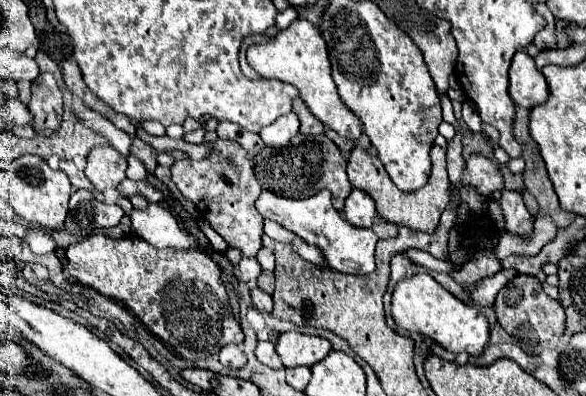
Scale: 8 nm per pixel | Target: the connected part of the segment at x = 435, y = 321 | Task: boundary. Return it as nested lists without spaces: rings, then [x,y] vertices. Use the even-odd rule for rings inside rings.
[[[424,272],[412,278],[406,278],[394,286],[392,318],[400,328],[408,332],[424,334],[454,354],[468,352],[470,356],[480,356],[490,336],[488,320],[484,314],[478,312],[476,306],[464,304],[462,300],[454,298],[430,274],[424,274]]]

